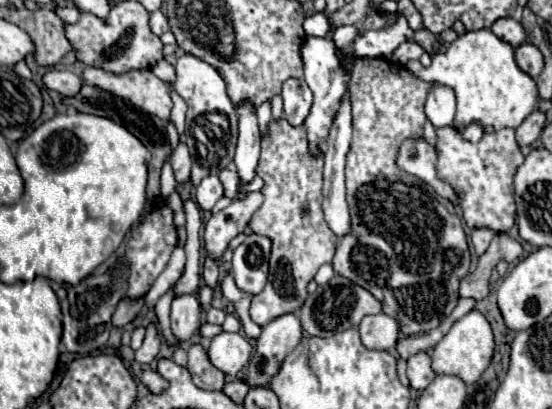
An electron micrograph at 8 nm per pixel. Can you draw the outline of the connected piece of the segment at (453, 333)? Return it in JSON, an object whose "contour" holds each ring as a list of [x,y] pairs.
{"contour":[[[470,311],[462,319],[458,319],[444,335],[444,339],[434,347],[432,369],[438,375],[456,375],[466,385],[470,385],[482,377],[486,367],[490,365],[492,355],[494,355],[494,335],[492,335],[490,323],[480,311]]]}

